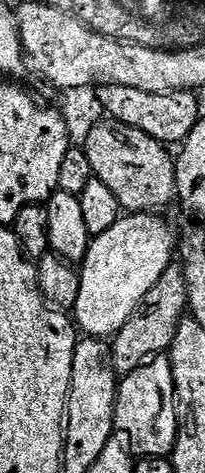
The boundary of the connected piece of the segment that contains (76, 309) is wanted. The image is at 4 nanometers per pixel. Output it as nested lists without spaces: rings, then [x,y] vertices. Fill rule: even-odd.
[[[130,212],[119,216],[109,230],[90,240],[87,255],[79,265],[79,299],[71,310],[82,334],[112,338],[131,319],[135,307],[139,307],[139,299],[159,283],[159,275],[174,264],[175,234],[159,217],[152,212]]]

